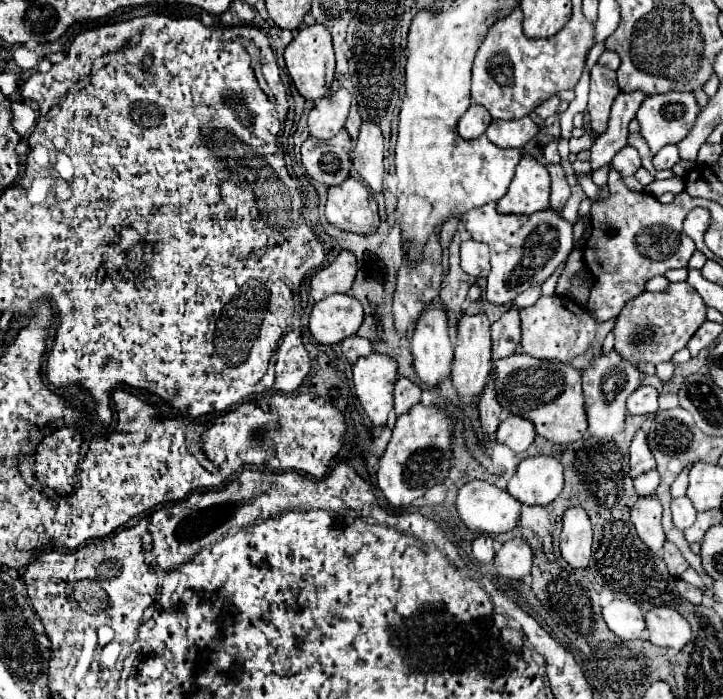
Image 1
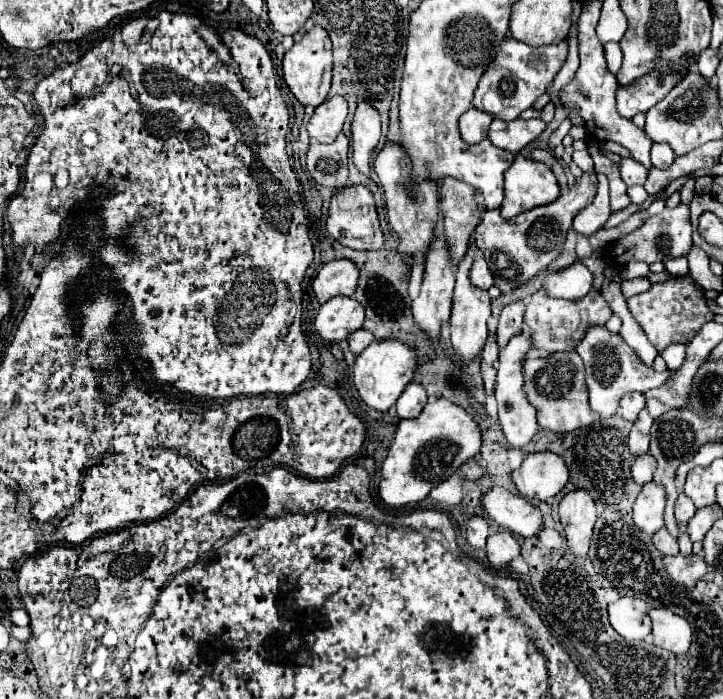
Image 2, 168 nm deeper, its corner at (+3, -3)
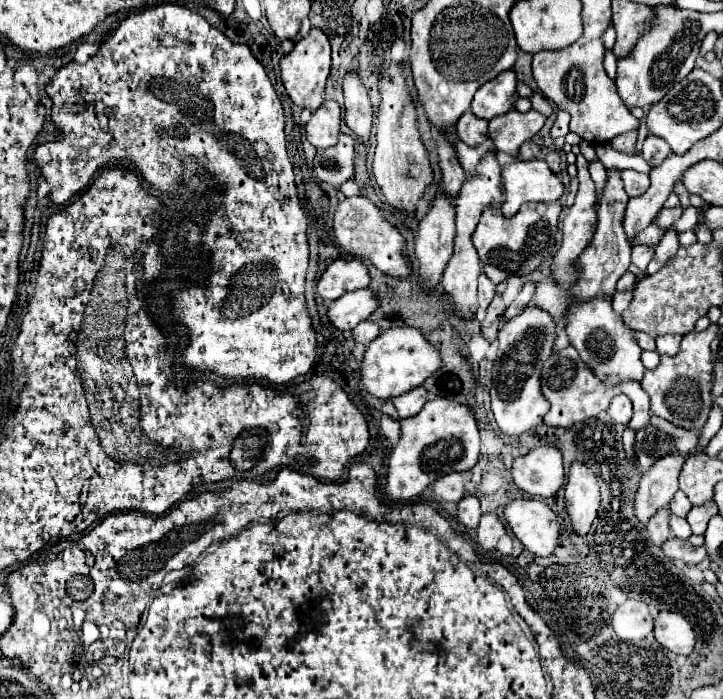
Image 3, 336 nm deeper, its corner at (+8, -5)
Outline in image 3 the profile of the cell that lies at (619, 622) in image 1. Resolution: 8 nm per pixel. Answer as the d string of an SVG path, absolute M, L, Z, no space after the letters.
M627 600L617 606L611 624L621 640L643 640L653 632L653 618L641 600Z

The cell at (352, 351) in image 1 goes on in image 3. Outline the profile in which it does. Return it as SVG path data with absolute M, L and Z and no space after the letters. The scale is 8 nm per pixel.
M369 320L361 322L361 324L353 330L355 342L359 342L359 344L363 344L363 346L367 346L367 344L369 344L371 340L375 340L377 336L379 336L379 328L375 328L375 324L369 322Z

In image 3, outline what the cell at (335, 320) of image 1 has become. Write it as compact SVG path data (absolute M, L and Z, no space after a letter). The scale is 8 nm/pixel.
M369 288L347 292L329 304L327 316L337 330L353 330L377 308L377 296Z

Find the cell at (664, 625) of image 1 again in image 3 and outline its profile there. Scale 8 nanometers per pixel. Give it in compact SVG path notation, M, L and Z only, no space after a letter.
M659 612L653 632L655 640L673 654L691 654L695 646L691 624L677 612Z

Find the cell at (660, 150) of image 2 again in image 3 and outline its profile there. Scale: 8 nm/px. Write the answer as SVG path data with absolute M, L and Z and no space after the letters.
M647 136L645 144L643 144L643 150L641 150L641 156L645 158L645 162L651 166L651 168L657 168L659 164L663 164L663 160L671 154L671 148L665 140L657 138L657 136Z

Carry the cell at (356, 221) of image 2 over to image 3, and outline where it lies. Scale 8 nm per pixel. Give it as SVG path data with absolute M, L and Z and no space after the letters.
M349 196L339 202L333 220L335 244L355 258L373 262L381 272L389 276L407 276L411 272L409 260L405 260L405 238L393 228L381 214L381 210L367 196Z

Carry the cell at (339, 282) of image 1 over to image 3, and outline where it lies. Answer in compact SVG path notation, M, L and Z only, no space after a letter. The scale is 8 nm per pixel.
M337 258L327 266L317 282L317 294L325 304L341 298L347 292L365 288L369 284L367 266L357 258Z

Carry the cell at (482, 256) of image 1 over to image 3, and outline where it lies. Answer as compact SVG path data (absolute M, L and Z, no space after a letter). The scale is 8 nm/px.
M481 274L479 276L479 306L485 310L493 296L495 296L495 284L485 274Z

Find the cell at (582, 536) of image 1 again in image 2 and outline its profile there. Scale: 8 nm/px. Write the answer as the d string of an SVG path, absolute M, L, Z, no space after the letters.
M572 490L560 502L560 520L566 530L568 548L576 556L586 556L594 522L596 522L596 504L588 490Z

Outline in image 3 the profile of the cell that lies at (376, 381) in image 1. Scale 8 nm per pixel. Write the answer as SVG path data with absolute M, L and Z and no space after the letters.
M391 328L379 334L367 346L361 362L361 384L371 396L389 400L421 386L423 380L429 378L439 366L441 358L437 350L423 338L417 328Z

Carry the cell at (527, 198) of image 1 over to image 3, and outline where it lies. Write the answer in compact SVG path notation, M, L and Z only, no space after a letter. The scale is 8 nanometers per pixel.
M515 160L503 166L501 176L505 190L505 202L501 210L507 218L517 214L525 202L555 202L563 194L561 180L543 160Z

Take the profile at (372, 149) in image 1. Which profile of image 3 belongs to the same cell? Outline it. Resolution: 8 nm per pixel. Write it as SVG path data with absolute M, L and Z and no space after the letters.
M355 72L345 76L343 92L345 92L345 122L349 130L363 144L367 144L371 136L371 124L373 124L373 106L367 96L367 90L363 88Z

